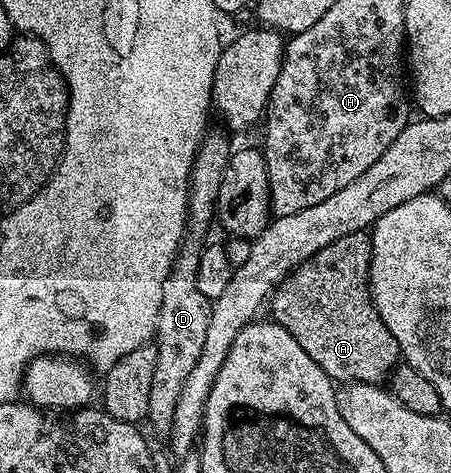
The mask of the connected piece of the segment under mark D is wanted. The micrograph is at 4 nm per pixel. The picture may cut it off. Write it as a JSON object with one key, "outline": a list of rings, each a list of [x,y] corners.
{"outline":[[[211,130],[202,136],[202,142],[198,145],[198,152],[194,155],[188,194],[186,196],[186,214],[188,216],[189,238],[178,248],[174,257],[174,265],[171,267],[168,277],[164,281],[164,293],[160,305],[160,317],[156,328],[156,373],[152,375],[152,393],[148,397],[148,423],[162,433],[169,432],[172,415],[176,413],[176,403],[180,401],[180,393],[184,389],[184,383],[188,381],[188,375],[200,361],[200,352],[204,349],[204,340],[208,334],[208,321],[212,310],[211,300],[196,289],[196,265],[202,252],[203,244],[196,240],[209,229],[210,223],[216,219],[216,204],[220,181],[217,176],[224,165],[228,165],[232,144],[221,135],[220,132]]]}

